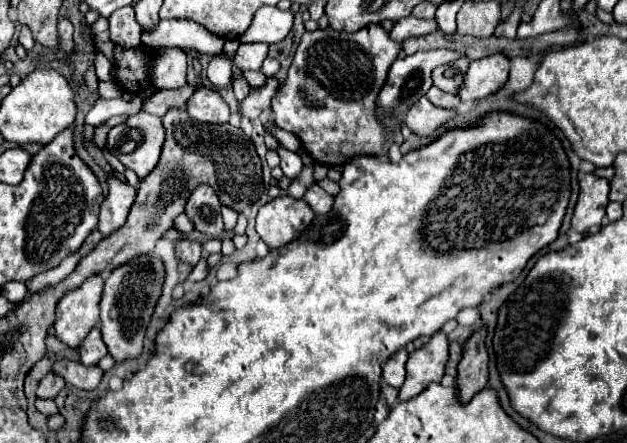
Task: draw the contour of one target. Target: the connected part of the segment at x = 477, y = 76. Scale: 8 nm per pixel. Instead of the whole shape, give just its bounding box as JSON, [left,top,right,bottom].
[458,55,510,101]

